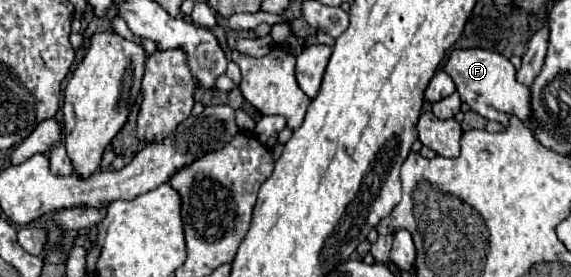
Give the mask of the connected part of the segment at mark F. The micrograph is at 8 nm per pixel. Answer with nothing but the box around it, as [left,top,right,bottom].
[444,48,532,130]

